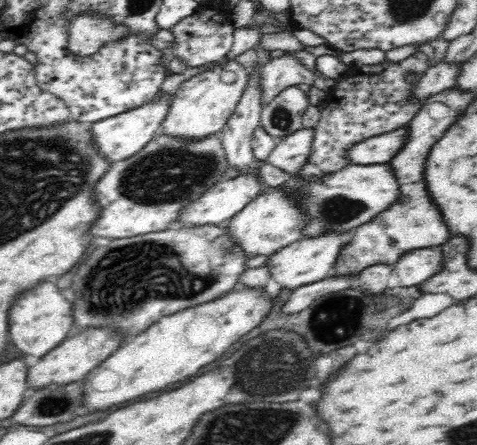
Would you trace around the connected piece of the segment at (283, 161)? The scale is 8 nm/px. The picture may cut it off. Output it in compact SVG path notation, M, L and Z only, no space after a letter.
M303 126L292 134L280 138L269 154L269 162L292 173L306 164L312 150L314 126Z

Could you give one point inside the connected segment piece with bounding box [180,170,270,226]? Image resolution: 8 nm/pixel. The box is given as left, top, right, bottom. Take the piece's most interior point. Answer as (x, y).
(218, 206)

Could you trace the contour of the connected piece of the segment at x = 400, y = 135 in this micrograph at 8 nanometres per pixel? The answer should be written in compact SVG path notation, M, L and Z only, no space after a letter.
M411 126L369 138L350 151L352 161L358 164L378 164L394 160L409 141Z

